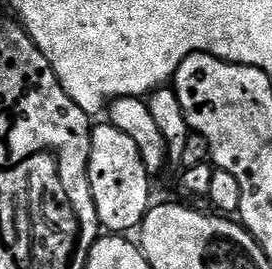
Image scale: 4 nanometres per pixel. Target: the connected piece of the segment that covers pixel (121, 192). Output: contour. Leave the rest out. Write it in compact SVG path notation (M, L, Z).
M96 125L91 131L87 175L93 204L97 208L99 225L104 231L115 236L123 236L143 225L143 217L153 202L151 199L153 178L147 173L145 160L132 137L125 136L125 132L121 132L116 126Z

